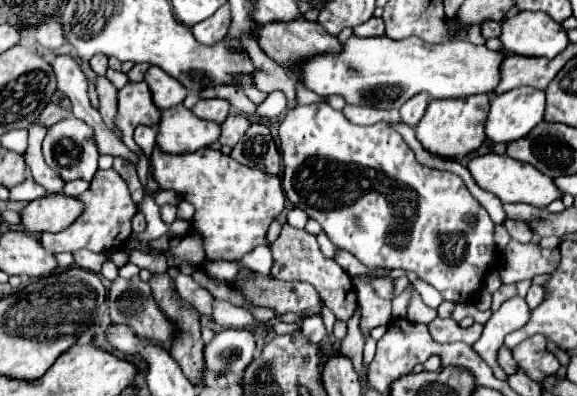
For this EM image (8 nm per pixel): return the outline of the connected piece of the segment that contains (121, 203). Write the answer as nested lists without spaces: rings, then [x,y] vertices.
[[[113,169],[97,171],[95,179],[91,179],[89,189],[85,193],[81,193],[79,199],[83,201],[83,213],[79,215],[79,219],[75,219],[75,223],[71,223],[61,233],[43,233],[41,235],[43,247],[51,253],[63,253],[63,251],[75,253],[79,249],[89,249],[93,253],[101,253],[103,249],[105,251],[119,249],[119,245],[125,243],[129,239],[129,235],[133,233],[131,219],[137,213],[137,205],[133,203],[127,183],[121,179],[121,175],[117,175]]]

